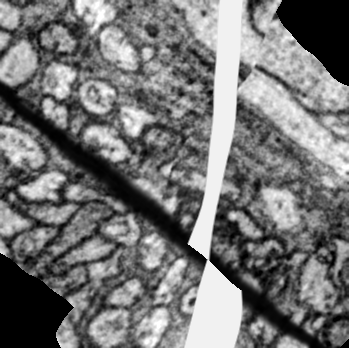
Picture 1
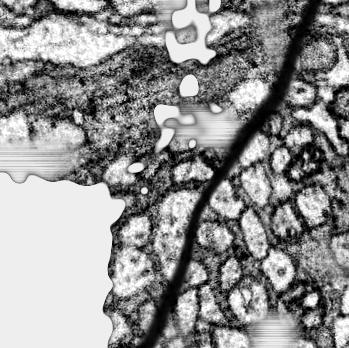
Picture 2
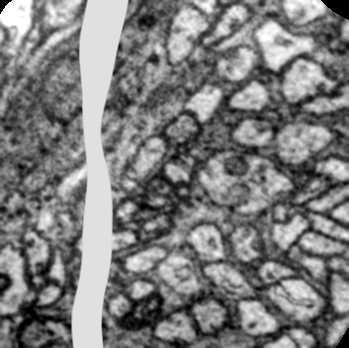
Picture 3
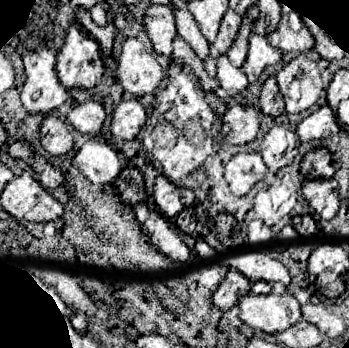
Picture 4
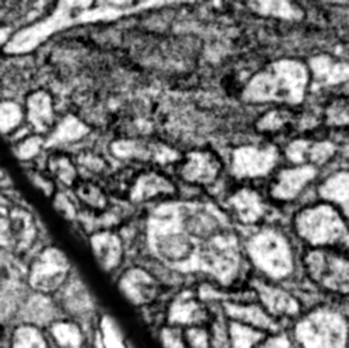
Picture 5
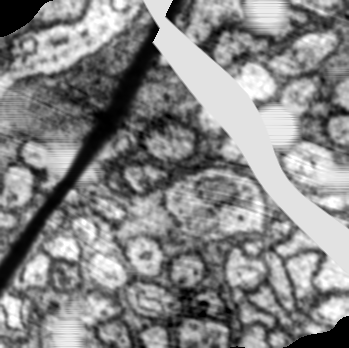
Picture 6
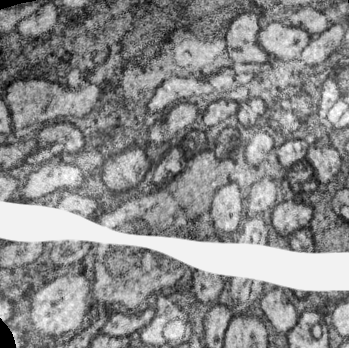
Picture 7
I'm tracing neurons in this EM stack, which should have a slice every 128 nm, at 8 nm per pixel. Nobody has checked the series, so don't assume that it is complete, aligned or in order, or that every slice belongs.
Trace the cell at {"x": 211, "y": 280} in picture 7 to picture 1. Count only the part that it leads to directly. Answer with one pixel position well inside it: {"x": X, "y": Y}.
{"x": 152, "y": 253}

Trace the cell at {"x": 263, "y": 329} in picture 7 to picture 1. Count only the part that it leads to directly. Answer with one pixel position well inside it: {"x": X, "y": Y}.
{"x": 108, "y": 329}

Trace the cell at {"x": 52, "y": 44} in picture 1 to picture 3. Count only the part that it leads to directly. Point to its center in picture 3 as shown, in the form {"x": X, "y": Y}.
{"x": 235, "y": 15}

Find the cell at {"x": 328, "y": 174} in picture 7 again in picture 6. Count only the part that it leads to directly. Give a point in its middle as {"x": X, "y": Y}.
{"x": 38, "y": 271}

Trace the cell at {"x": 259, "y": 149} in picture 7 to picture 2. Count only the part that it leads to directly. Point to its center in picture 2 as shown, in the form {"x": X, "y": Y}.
{"x": 254, "y": 148}

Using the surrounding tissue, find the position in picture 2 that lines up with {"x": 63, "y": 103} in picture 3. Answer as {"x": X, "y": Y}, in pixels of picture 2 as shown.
{"x": 156, "y": 62}

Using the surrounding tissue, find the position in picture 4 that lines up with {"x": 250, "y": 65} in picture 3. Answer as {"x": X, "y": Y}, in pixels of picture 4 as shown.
{"x": 69, "y": 126}

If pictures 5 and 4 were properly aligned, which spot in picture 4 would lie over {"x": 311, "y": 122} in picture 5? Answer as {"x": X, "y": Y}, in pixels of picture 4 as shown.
{"x": 24, "y": 154}

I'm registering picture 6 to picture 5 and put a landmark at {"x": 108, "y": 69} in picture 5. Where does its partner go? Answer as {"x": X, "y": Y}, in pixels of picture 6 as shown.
{"x": 83, "y": 121}

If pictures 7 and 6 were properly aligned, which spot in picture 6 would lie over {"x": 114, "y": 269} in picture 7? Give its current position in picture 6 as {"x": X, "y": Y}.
{"x": 252, "y": 189}

